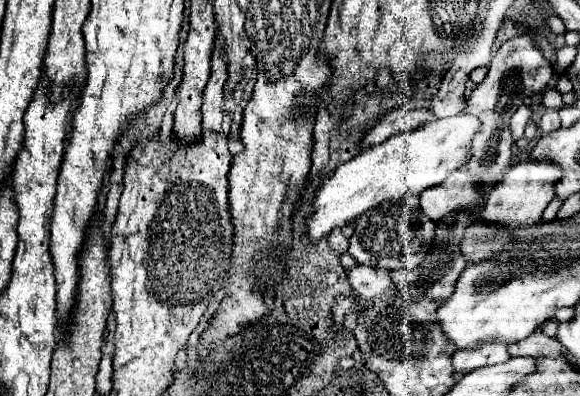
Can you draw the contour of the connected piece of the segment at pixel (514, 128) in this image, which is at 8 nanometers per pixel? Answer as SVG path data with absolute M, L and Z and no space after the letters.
M522 105L522 107L518 107L518 111L516 111L516 113L512 115L512 119L510 119L510 131L512 131L512 137L514 137L514 141L522 137L524 129L526 129L526 123L528 123L532 117L534 117L534 111L532 111L532 107L528 107L528 105Z

